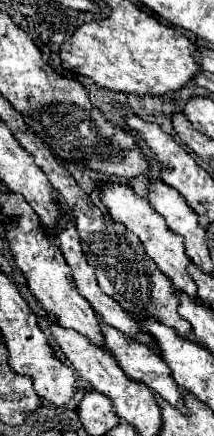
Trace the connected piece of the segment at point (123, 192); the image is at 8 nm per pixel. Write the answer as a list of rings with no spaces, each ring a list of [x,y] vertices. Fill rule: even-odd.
[[[107,183],[107,185],[103,185],[101,199],[109,207],[111,217],[115,221],[123,223],[131,233],[135,233],[139,237],[139,241],[143,243],[147,255],[155,261],[157,269],[171,279],[173,287],[177,291],[181,291],[181,293],[187,293],[191,299],[197,299],[197,285],[195,285],[195,281],[191,279],[191,275],[187,271],[187,265],[191,263],[191,259],[185,253],[183,237],[175,235],[173,231],[169,231],[169,227],[163,221],[163,217],[159,217],[157,211],[145,199],[139,199],[127,185],[119,185],[119,183]]]

